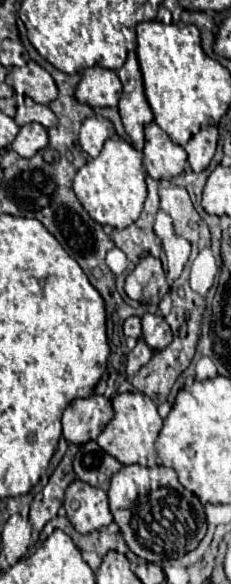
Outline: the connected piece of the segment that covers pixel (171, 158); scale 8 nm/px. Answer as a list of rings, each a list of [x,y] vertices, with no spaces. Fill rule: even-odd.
[[[156,123],[146,125],[144,167],[154,181],[174,179],[186,167],[186,151],[180,145],[174,145]]]

